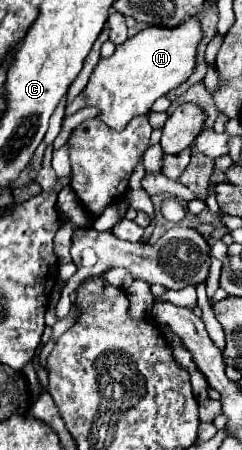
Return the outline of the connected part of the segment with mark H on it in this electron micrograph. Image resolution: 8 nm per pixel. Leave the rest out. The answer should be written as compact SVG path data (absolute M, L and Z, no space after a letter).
M190 17L172 29L148 27L136 33L132 39L118 45L112 57L100 59L82 91L86 103L102 111L100 119L110 129L122 131L134 117L146 115L158 97L168 95L194 73L200 39L202 23L198 17Z

